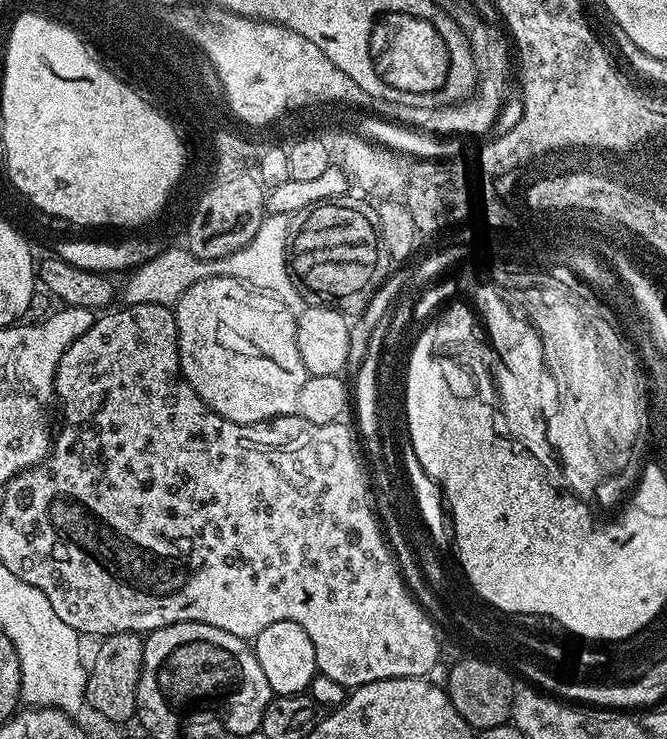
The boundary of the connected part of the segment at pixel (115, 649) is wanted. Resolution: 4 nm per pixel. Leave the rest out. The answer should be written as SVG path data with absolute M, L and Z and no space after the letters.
M123 632L113 636L103 637L96 648L96 657L90 660L88 668L88 681L86 682L86 694L84 699L87 707L97 712L100 716L105 716L108 720L128 720L136 716L136 691L140 681L140 671L142 670L142 658L144 657L144 641L135 632Z

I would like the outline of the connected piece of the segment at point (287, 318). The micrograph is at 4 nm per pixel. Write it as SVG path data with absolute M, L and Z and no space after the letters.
M209 274L204 279L194 282L194 286L190 286L180 295L179 300L174 305L174 311L176 313L176 329L178 330L181 377L196 391L198 398L202 398L202 402L206 402L206 406L210 406L210 410L214 410L219 416L235 424L257 424L263 420L273 420L279 416L296 415L298 394L302 390L302 382L308 380L309 374L302 362L302 354L298 354L296 316L282 301L276 299L275 296L260 291L259 288L252 287L251 284L243 284L241 280L236 280L227 274L221 274L221 276Z

